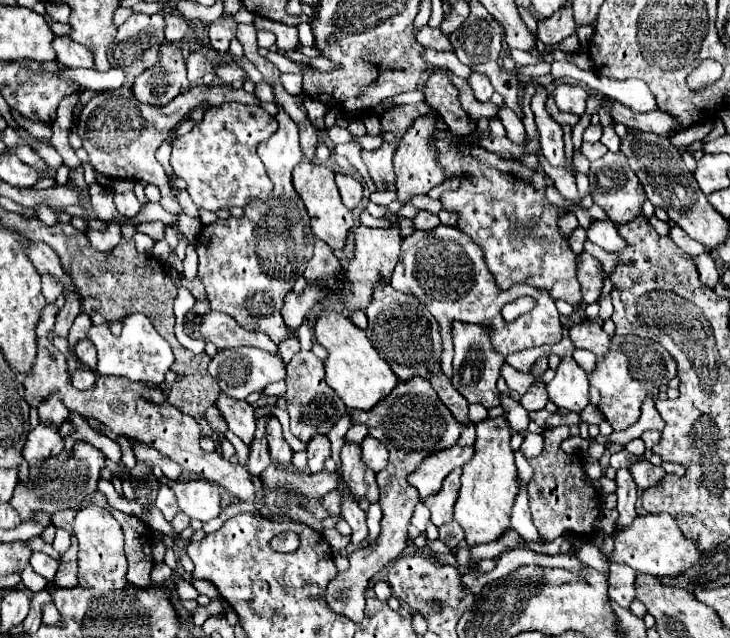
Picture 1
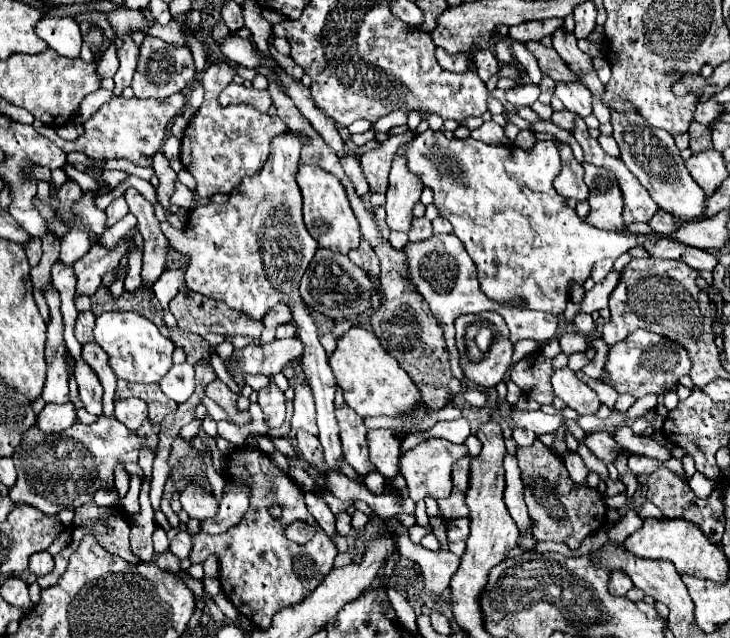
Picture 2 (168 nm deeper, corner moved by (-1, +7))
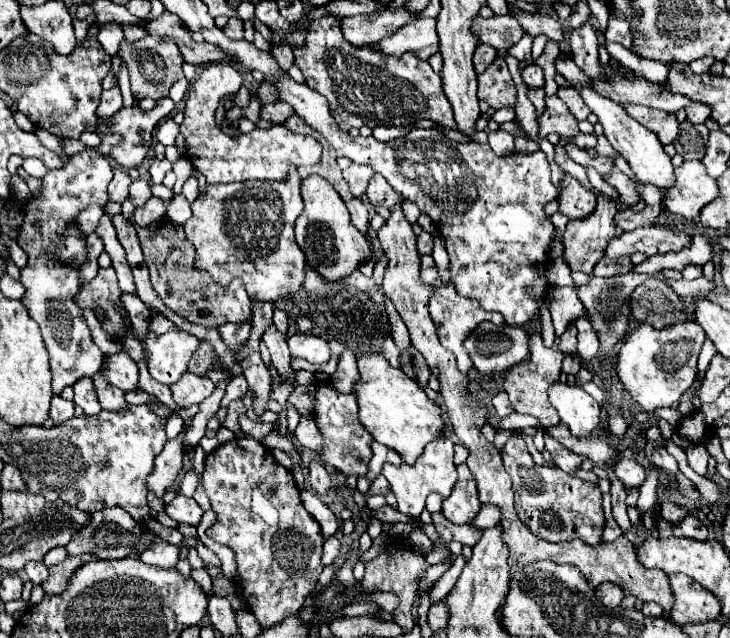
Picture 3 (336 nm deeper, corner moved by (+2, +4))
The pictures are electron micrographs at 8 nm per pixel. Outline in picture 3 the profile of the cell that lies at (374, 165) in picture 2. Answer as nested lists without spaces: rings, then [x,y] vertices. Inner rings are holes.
[[[374,175],[374,179],[370,181],[370,185],[366,189],[366,195],[372,205],[380,205],[380,207],[388,207],[388,209],[402,203],[402,197],[388,185],[388,181],[382,175]]]

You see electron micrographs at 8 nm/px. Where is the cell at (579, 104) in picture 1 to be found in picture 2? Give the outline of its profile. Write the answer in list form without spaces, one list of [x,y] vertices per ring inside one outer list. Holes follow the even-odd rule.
[[[559,82],[555,96],[565,104],[565,108],[581,118],[591,114],[591,94],[581,82]]]

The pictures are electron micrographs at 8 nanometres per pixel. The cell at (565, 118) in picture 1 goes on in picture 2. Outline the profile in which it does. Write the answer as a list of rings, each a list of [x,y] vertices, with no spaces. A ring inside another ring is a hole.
[[[543,74],[543,78],[539,87],[541,88],[541,95],[538,100],[543,104],[550,105],[551,97],[555,90],[556,82],[546,74]]]

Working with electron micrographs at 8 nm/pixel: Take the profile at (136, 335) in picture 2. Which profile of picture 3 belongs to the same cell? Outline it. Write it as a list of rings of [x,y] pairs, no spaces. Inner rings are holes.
[[[168,331],[164,335],[144,333],[142,339],[150,351],[148,371],[150,375],[166,385],[172,385],[188,369],[188,361],[198,351],[200,341],[186,331]]]

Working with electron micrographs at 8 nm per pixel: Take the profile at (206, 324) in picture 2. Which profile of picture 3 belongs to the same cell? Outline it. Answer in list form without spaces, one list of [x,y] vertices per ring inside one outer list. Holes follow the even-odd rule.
[[[162,217],[148,227],[138,227],[136,233],[140,239],[140,247],[144,253],[144,261],[150,269],[150,283],[162,297],[162,301],[182,315],[184,319],[198,323],[202,327],[220,327],[224,323],[242,323],[252,317],[250,297],[242,285],[242,281],[232,281],[226,289],[216,281],[210,281],[208,273],[194,269],[194,245],[184,235],[182,225],[172,223],[170,219]]]

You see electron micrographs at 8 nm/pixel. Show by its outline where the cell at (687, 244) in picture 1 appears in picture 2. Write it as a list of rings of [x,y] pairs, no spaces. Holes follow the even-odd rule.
[[[657,210],[655,216],[649,220],[649,224],[651,224],[653,230],[659,232],[659,234],[669,234],[669,230],[677,230],[675,218],[673,218],[669,212],[665,212],[665,210]]]

